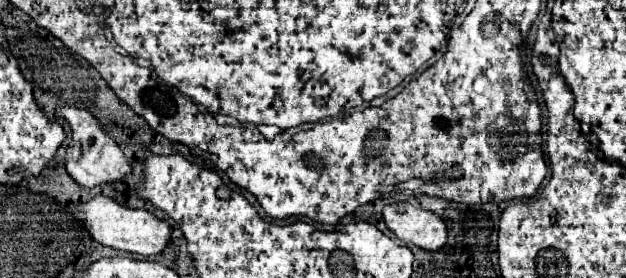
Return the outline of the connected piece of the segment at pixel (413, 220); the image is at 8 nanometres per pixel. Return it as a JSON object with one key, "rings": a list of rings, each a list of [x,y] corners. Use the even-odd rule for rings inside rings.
{"rings":[[[392,203],[392,205],[386,205],[384,207],[384,221],[388,225],[388,229],[404,243],[408,245],[416,245],[416,247],[422,247],[422,249],[428,249],[428,251],[438,251],[444,243],[446,243],[446,225],[444,221],[432,213],[432,211],[426,211],[426,209],[418,209],[410,203]]]}

